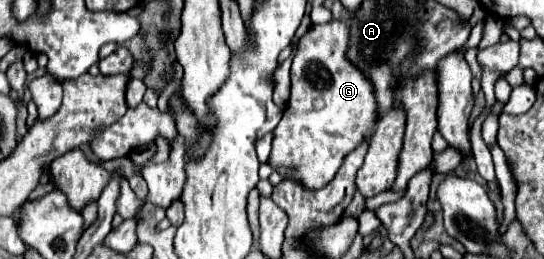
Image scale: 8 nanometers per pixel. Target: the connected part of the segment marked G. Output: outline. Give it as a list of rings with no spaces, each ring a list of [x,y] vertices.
[[[332,19],[328,23],[312,25],[298,41],[298,49],[292,59],[292,69],[290,69],[292,95],[284,109],[282,121],[272,131],[274,139],[272,139],[272,151],[268,163],[284,179],[298,181],[300,185],[304,185],[304,189],[324,187],[336,175],[344,155],[356,149],[362,139],[370,137],[372,127],[378,119],[370,81],[356,67],[352,67],[352,63],[344,57],[346,47],[348,47],[348,27],[346,23]]]

